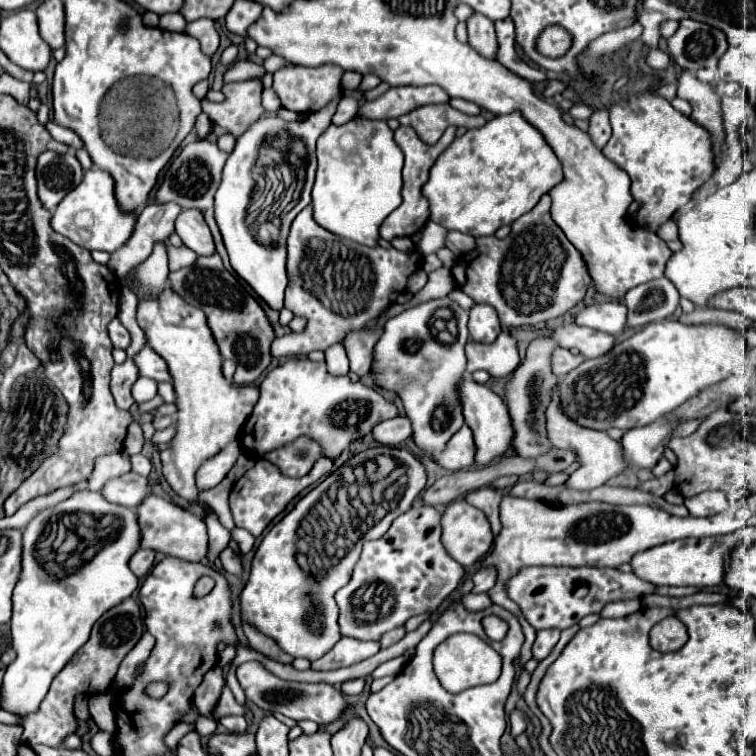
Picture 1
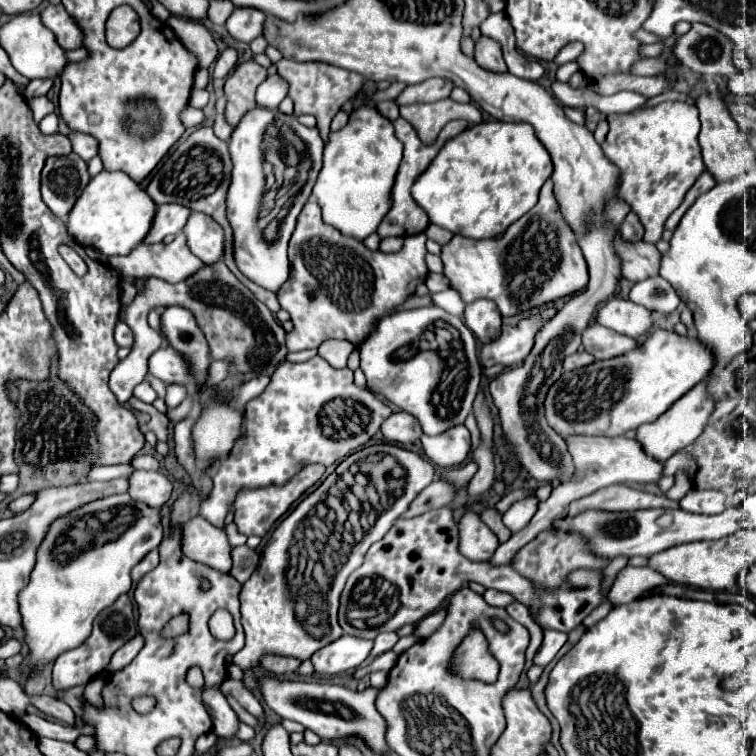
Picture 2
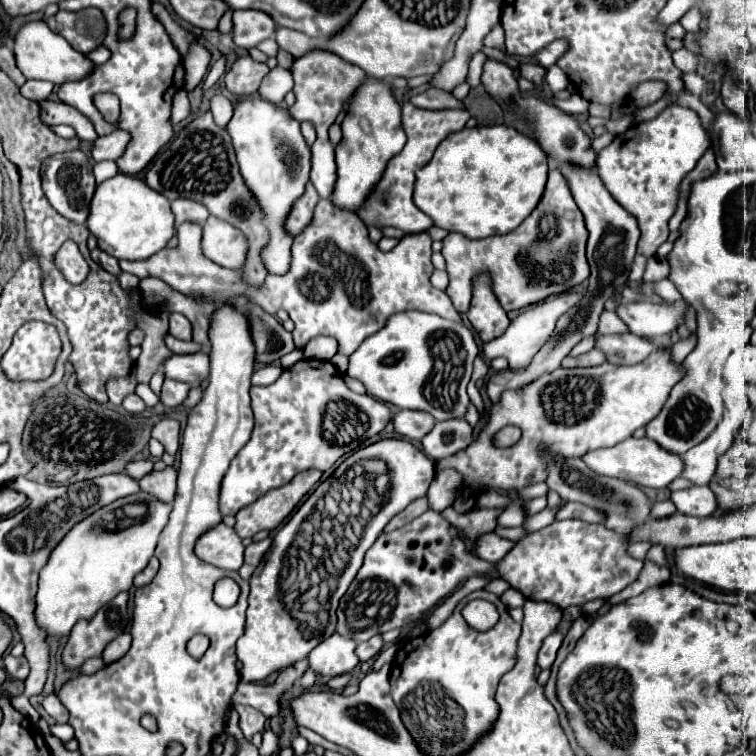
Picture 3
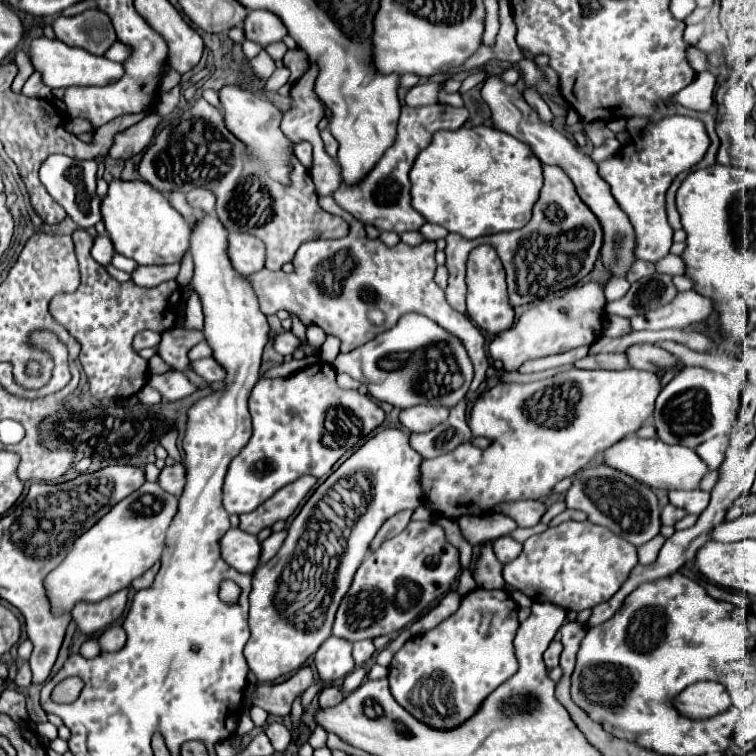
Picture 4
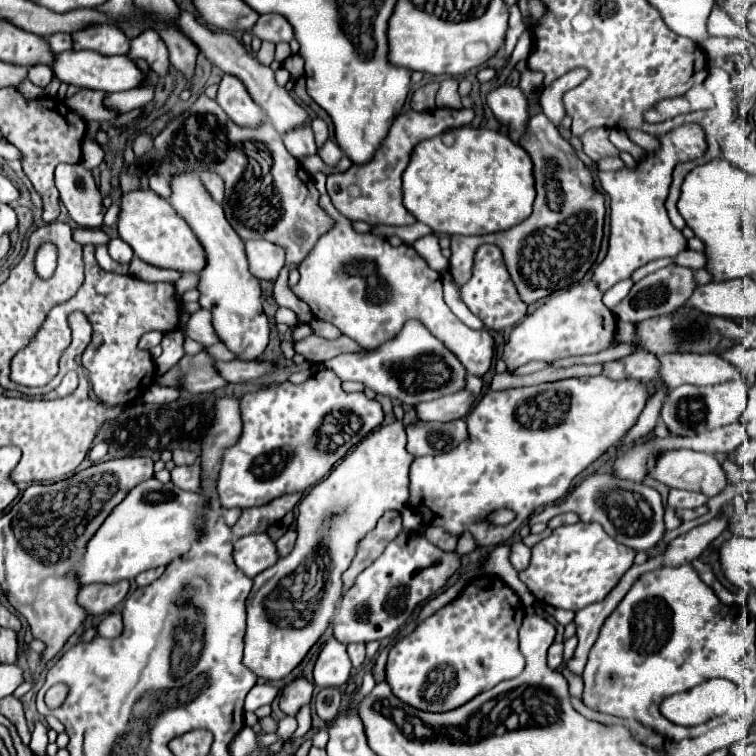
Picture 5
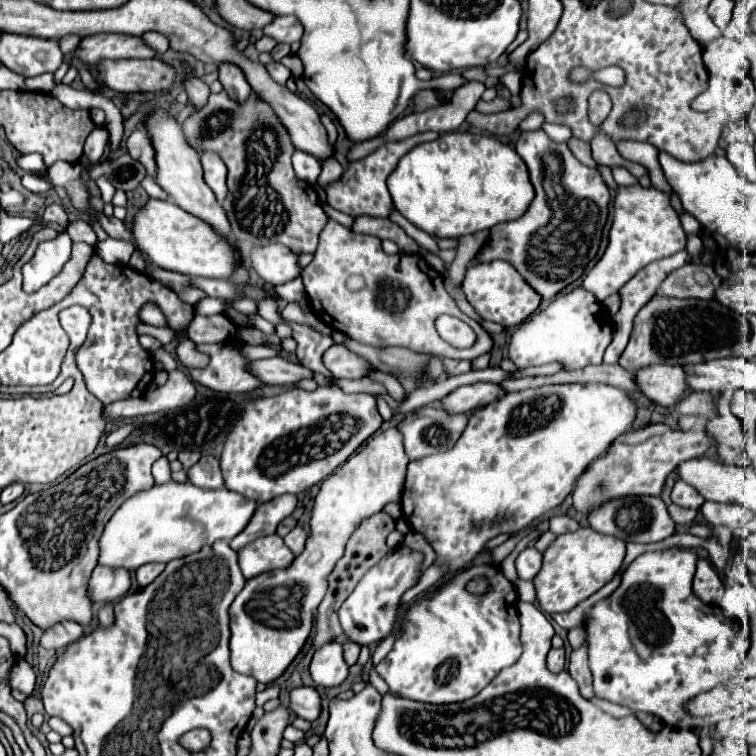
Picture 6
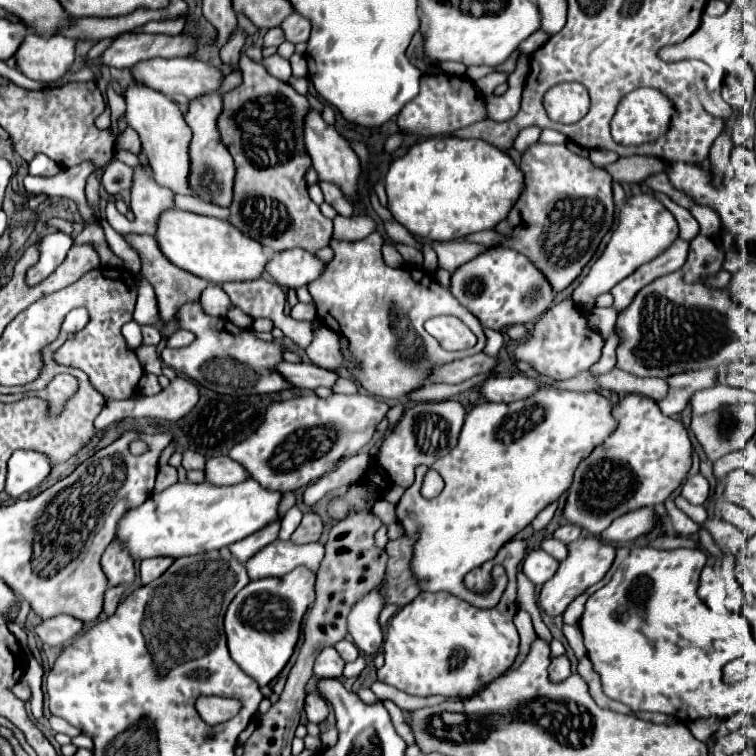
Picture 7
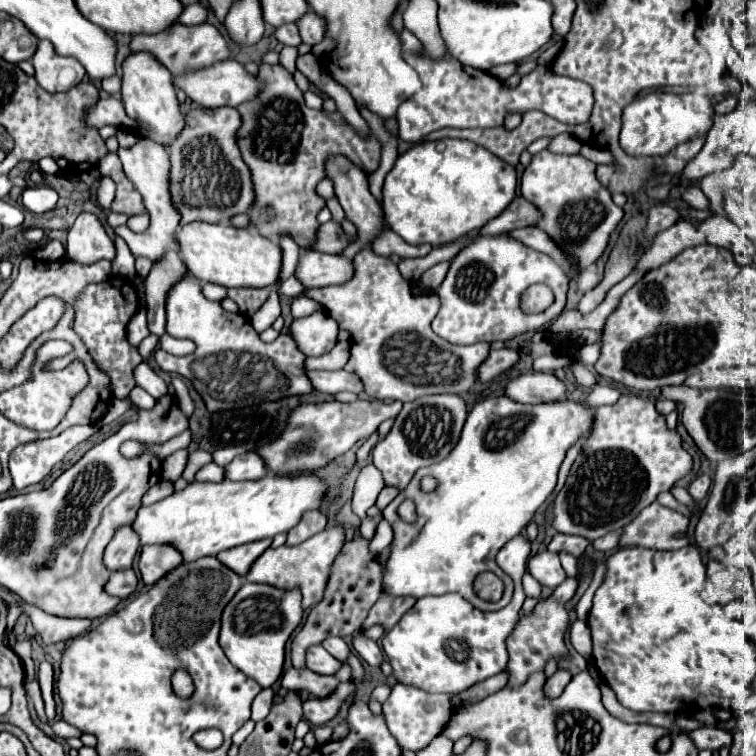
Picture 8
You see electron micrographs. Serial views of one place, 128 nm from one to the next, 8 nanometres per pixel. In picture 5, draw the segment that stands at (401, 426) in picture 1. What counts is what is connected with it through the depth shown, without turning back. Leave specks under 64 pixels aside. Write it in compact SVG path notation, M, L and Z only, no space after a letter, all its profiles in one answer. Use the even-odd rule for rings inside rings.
M464 388L452 396L442 396L430 402L422 402L416 406L416 418L422 422L450 422L456 418L464 418L472 404L474 396Z

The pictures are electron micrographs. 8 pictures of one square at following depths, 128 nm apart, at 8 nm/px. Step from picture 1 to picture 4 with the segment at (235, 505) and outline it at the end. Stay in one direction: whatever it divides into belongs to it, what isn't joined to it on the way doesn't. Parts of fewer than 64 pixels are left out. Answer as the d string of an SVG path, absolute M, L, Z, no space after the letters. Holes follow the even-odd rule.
M300 476L296 482L284 486L280 492L260 504L260 508L240 514L240 528L248 534L258 534L262 528L270 528L274 522L290 518L314 484L314 476Z

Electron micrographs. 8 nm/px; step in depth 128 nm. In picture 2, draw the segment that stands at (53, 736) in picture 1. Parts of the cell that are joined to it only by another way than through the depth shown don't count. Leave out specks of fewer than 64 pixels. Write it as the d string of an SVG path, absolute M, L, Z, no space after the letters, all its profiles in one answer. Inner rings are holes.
M124 594L112 606L108 606L104 612L100 612L96 616L92 636L80 648L68 650L62 656L58 656L58 660L54 662L54 668L52 668L54 688L56 690L68 690L74 686L86 686L94 676L98 676L100 672L106 670L112 654L118 648L122 648L128 640L132 640L136 634L138 634L138 624L134 620L134 608L132 608L130 598Z

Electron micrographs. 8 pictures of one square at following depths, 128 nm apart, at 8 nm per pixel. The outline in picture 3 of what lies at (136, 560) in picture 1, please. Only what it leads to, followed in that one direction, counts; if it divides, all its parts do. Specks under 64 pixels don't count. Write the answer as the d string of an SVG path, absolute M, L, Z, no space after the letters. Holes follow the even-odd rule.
M152 558L150 562L148 562L148 566L134 578L134 586L144 586L144 584L148 584L154 576L156 576L156 572L158 572L158 558Z

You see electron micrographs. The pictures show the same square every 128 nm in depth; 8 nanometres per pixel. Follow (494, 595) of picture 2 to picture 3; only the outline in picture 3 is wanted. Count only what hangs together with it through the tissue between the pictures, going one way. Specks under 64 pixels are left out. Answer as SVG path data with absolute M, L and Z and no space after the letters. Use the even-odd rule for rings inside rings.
M508 588L502 596L500 596L502 604L508 606L508 608L516 608L516 606L522 606L524 604L524 596L520 592L516 592L514 588Z

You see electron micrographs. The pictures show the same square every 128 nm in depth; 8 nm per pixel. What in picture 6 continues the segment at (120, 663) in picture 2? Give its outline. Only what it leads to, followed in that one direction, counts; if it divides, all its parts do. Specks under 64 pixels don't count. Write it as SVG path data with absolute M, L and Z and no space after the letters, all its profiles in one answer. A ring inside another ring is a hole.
M112 604L98 606L98 622L100 622L100 626L112 626L112 622L114 622L114 606Z

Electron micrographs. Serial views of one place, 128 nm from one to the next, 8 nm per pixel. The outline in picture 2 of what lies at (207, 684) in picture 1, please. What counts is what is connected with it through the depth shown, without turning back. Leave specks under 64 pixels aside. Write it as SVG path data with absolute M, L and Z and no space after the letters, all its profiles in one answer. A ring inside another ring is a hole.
M220 686L204 688L202 700L204 700L204 708L208 710L208 714L212 718L212 732L216 736L234 738L236 726L238 726L238 716L226 702L226 696L222 694Z

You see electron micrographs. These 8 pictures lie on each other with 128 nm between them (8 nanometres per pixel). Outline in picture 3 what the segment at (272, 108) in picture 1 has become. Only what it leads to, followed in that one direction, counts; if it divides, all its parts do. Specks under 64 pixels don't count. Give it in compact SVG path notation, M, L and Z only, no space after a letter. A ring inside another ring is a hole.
M276 66L274 70L270 70L260 88L258 88L258 94L260 98L272 102L272 104L280 104L284 100L284 96L292 90L292 74L280 66Z

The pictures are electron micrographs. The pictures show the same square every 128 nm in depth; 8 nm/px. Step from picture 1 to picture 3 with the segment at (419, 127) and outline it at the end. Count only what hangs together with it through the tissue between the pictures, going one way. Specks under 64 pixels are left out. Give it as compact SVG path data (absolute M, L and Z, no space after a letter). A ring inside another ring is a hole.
M424 90L416 96L410 98L410 104L416 108L428 108L428 110L450 110L450 108L464 108L462 100L454 98L448 92L438 92L438 90Z

